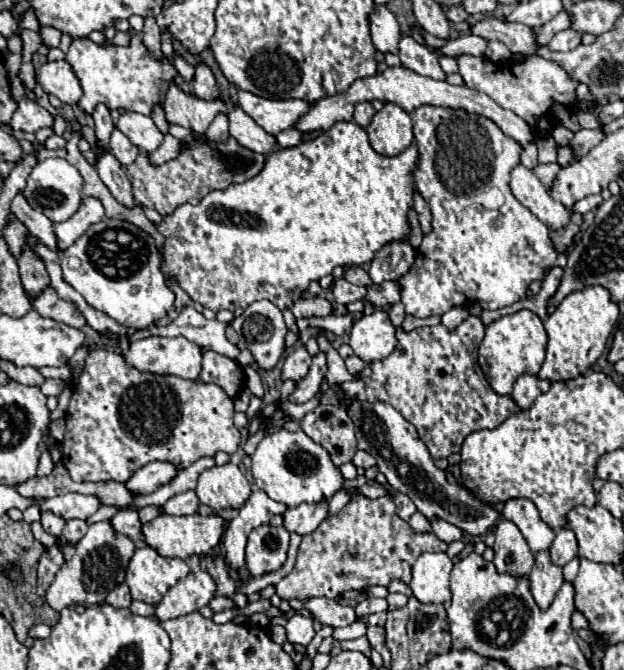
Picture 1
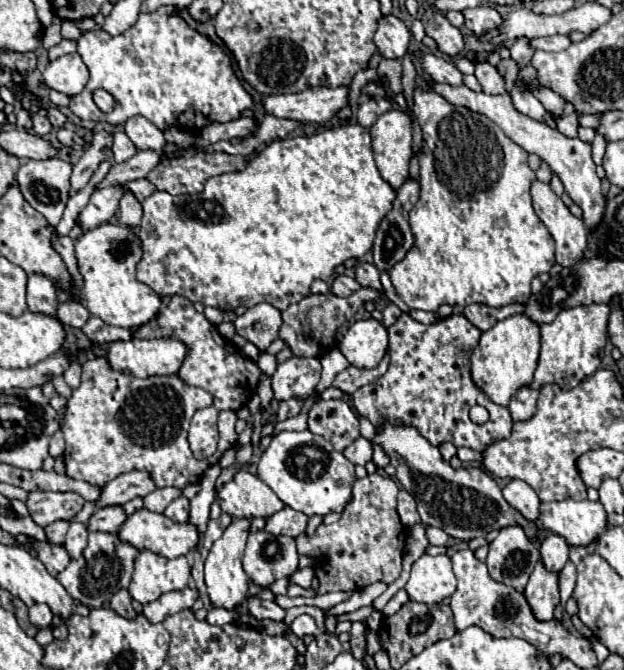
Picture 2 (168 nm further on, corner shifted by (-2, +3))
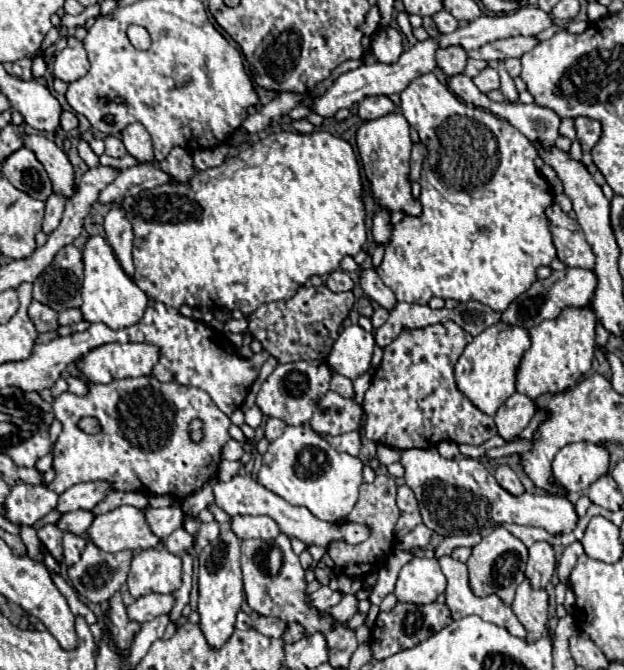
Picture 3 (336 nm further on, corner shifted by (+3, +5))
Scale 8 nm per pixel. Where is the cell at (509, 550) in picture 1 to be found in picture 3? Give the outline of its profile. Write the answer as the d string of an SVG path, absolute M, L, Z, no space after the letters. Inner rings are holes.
M505 528L493 530L477 546L473 546L471 558L467 560L471 590L477 596L497 594L503 602L509 602L511 604L513 602L513 596L515 596L515 588L525 580L525 564L527 564L527 558L529 558L529 552L527 552L525 544L519 538L515 538Z

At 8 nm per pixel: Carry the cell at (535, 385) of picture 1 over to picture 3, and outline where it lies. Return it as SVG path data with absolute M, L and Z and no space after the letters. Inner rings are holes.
M515 392L513 396L507 398L507 402L495 414L499 436L503 436L505 440L515 438L525 426L529 426L533 414L535 414L533 400L525 394Z

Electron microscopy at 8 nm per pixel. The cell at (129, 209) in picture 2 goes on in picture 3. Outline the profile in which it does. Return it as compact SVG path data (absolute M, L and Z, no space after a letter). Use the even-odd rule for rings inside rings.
M117 206L109 210L105 216L105 232L107 232L107 242L113 246L121 268L125 274L133 276L133 260L131 260L131 244L133 244L133 226L125 216L125 208Z

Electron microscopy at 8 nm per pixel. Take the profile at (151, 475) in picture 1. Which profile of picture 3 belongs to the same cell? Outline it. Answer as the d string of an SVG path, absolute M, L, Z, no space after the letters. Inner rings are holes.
M97 480L97 482L85 482L71 486L61 494L61 502L57 506L59 512L71 512L71 510L93 510L107 494L111 494L113 486L111 482Z

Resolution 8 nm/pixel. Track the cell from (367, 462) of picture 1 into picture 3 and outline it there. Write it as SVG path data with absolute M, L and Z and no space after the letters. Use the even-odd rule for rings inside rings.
M353 430L349 434L341 434L341 436L335 436L335 438L329 438L329 436L325 436L325 438L337 452L347 452L351 456L359 456L359 450L361 450L359 430Z

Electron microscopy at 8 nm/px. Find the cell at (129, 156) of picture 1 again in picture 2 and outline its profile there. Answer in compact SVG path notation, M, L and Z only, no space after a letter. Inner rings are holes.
M116 130L112 152L114 152L114 162L126 162L136 154L136 148L134 144L130 144L130 140L126 140L126 134L122 130Z

